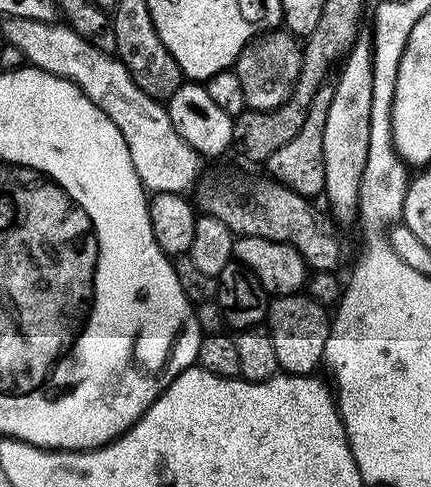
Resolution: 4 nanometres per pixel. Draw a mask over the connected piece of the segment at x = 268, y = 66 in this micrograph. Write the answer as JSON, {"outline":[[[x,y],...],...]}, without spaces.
{"outline":[[[270,30],[254,36],[249,41],[249,45],[239,54],[235,65],[235,71],[242,82],[246,109],[266,112],[287,102],[299,78],[302,51],[298,37],[288,30]]]}

